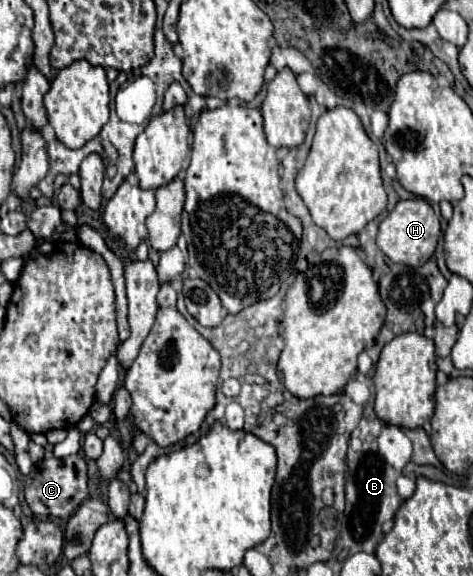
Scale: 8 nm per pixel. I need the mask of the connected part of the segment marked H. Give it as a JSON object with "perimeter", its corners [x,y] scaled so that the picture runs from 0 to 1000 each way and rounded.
{"perimeter":[[[875,344],[875,347],[846,347],[837,361],[808,382],[795,424],[829,455],[879,465],[909,451],[909,444],[922,434],[926,413],[930,413],[930,382],[922,378],[913,358],[892,344]]]}

